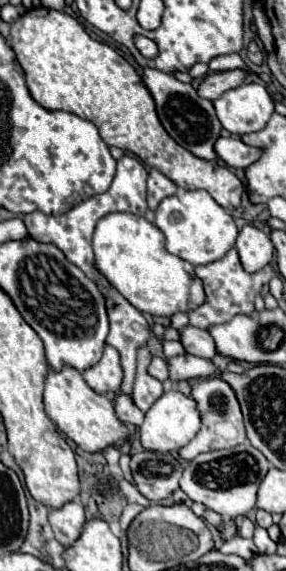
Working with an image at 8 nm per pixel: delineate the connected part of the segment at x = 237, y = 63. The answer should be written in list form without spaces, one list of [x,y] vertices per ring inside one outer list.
[[[228,54],[228,56],[216,56],[210,60],[208,68],[212,72],[218,72],[218,70],[244,70],[250,74],[250,68],[244,64],[244,60],[238,56],[238,54]]]

